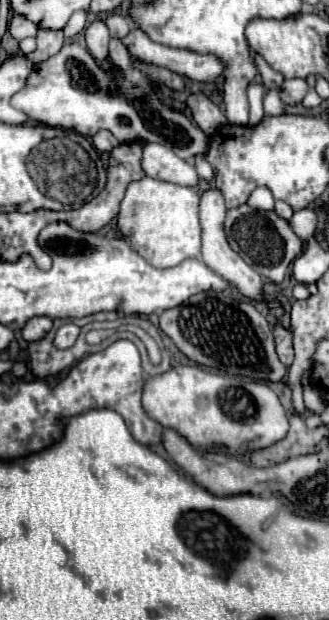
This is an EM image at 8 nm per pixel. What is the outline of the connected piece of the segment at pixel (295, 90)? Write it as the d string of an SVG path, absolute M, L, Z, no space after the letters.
M285 79L279 93L285 105L299 105L307 93L307 81L305 79Z

